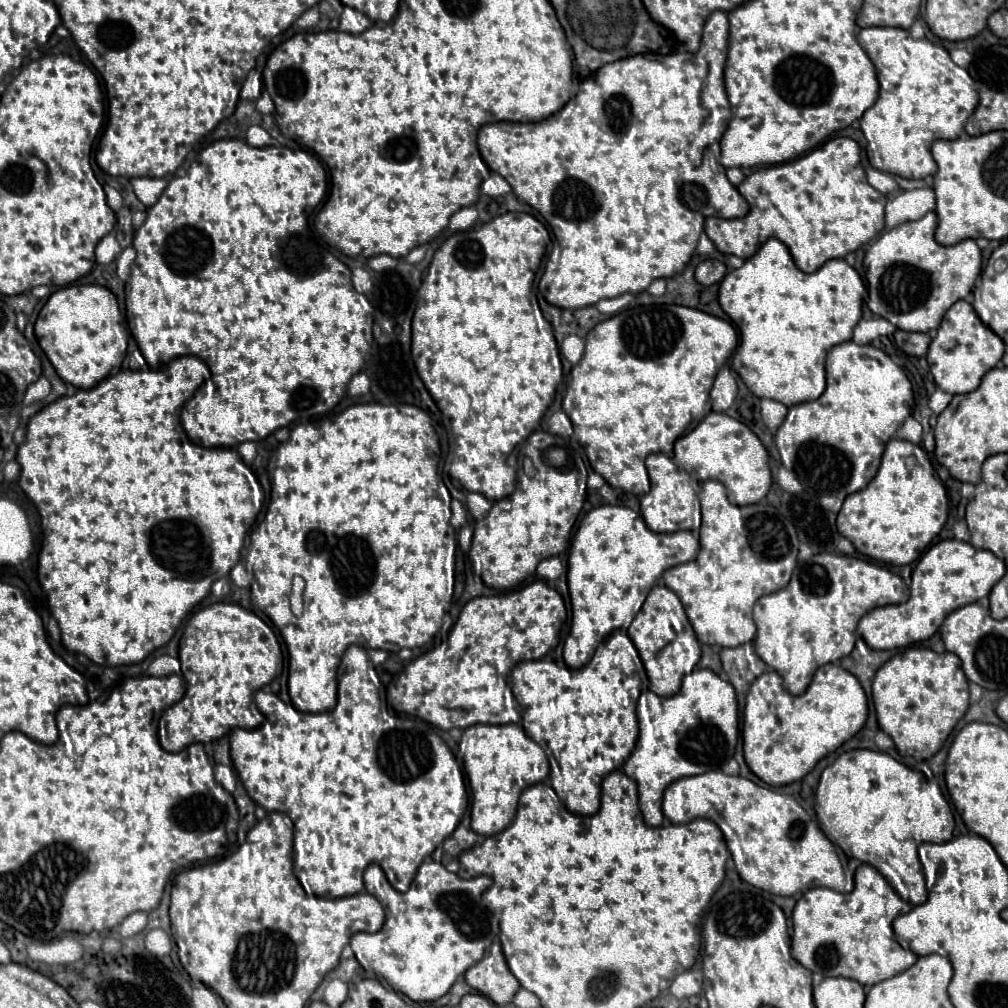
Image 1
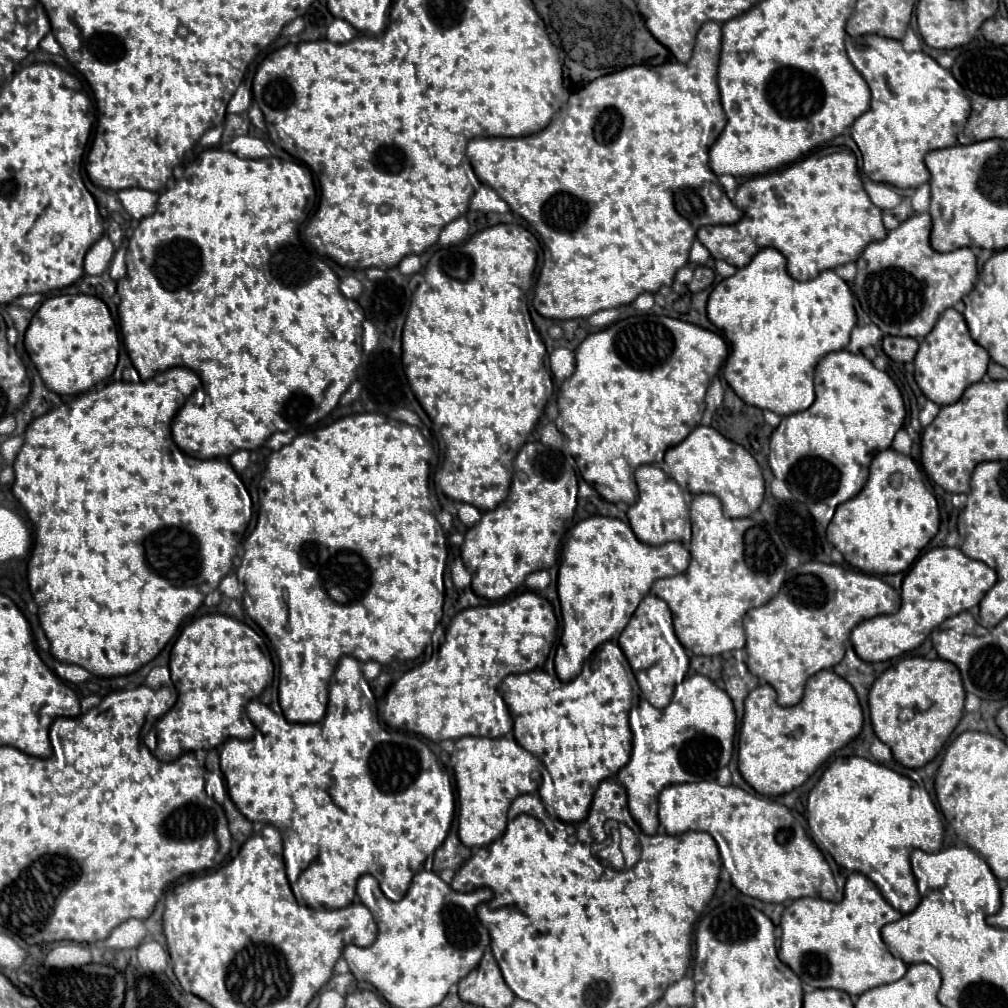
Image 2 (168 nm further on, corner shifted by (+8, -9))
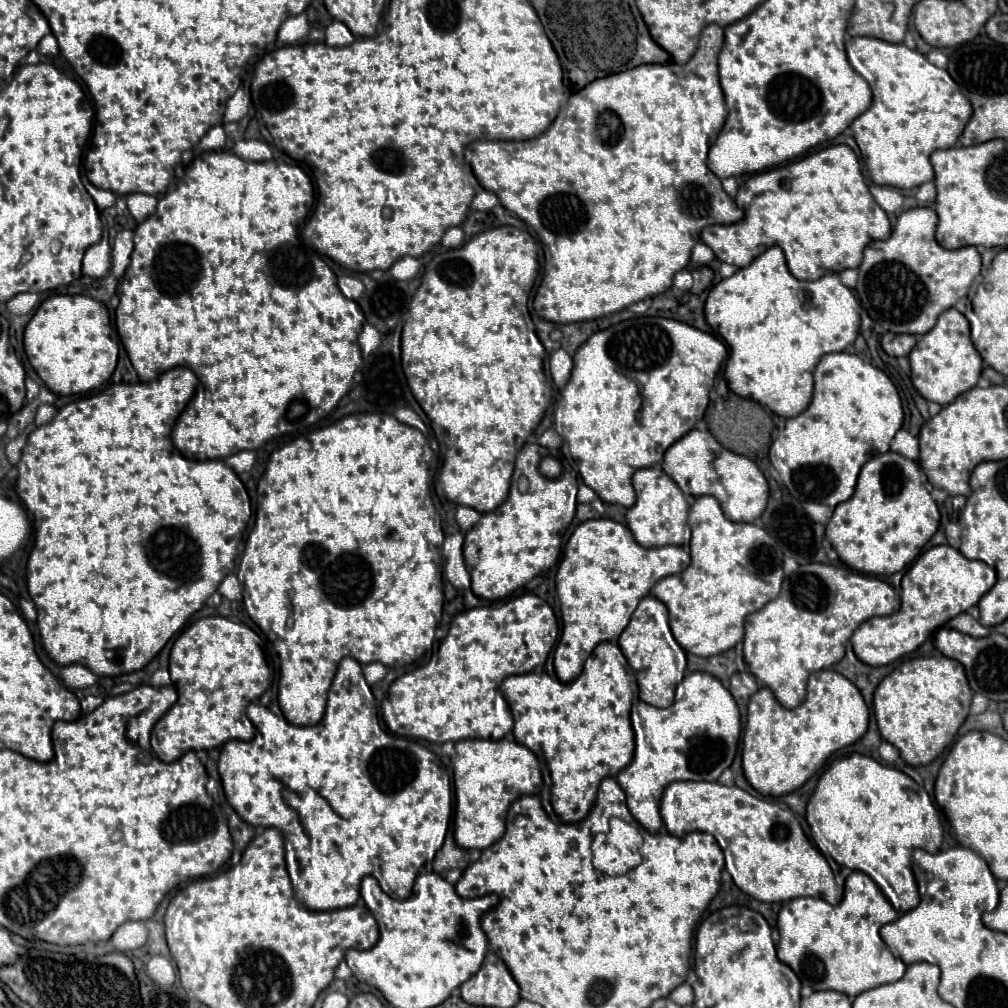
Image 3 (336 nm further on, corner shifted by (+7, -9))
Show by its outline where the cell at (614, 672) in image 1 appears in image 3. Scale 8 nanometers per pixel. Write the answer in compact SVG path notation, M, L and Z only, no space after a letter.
M602 642L590 654L584 664L582 674L574 682L558 682L549 674L520 674L508 676L500 684L500 692L504 694L512 716L514 716L514 738L522 746L528 746L540 760L544 785L540 798L552 802L553 811L561 822L580 822L588 816L598 786L604 778L616 776L634 754L634 730L630 724L630 706L633 704L634 692L632 681L635 681L636 670L628 664L628 658L618 648L616 642Z

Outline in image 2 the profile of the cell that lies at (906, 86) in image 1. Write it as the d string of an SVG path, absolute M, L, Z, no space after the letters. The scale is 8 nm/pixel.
M867 34L847 38L845 44L849 60L861 72L861 76L871 88L871 108L865 114L861 114L851 126L851 136L857 142L863 158L863 172L873 182L891 184L897 188L917 188L929 182L929 170L925 168L924 163L925 154L929 150L955 146L957 132L963 128L971 112L971 104L963 88L947 68L939 66L925 52L905 52L899 40Z

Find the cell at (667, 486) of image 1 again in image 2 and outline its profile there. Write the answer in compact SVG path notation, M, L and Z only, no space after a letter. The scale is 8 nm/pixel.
M655 464L639 466L635 470L635 480L637 480L638 500L627 510L627 518L629 518L629 524L635 536L645 544L665 544L665 542L678 541L688 546L692 530L686 500L691 500L692 495L679 488L679 484Z

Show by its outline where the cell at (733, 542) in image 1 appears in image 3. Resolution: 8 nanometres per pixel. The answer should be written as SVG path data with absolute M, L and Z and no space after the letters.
M712 496L696 498L690 507L688 524L691 528L690 566L680 574L658 580L652 588L652 596L660 598L660 602L668 606L672 634L686 652L696 656L714 656L734 648L744 638L746 616L778 596L782 584L782 556L776 548L776 542L764 528L728 520L720 510L718 500Z

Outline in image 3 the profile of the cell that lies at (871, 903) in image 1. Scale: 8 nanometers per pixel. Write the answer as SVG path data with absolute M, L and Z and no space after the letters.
M852 872L846 878L844 900L838 906L822 898L794 898L782 906L778 914L778 958L812 990L836 990L854 998L904 976L906 964L894 958L880 938L880 928L896 918L898 912L874 880L864 872Z

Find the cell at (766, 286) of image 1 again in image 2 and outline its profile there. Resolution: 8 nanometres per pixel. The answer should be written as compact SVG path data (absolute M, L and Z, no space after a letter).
M759 250L749 266L743 266L733 276L721 280L709 294L709 320L731 344L731 356L727 358L723 378L733 392L751 406L771 410L779 416L807 410L815 400L813 374L817 362L825 354L843 350L849 344L849 334L857 323L853 302L851 288L833 270L825 270L813 280L797 282L787 274L787 264L779 250Z

